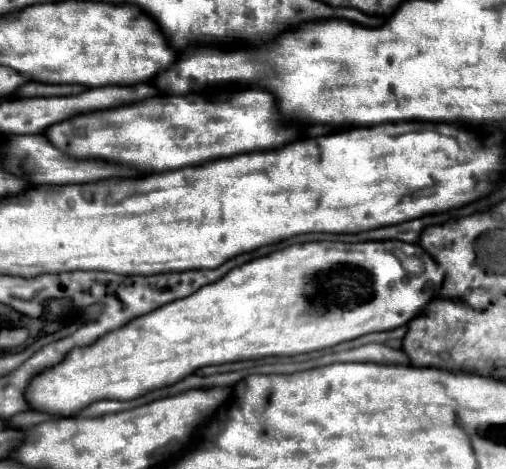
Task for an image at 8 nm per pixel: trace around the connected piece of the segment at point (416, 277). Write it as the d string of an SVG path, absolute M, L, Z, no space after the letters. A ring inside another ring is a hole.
M311 241L311 243L301 243L301 245L289 245L285 249L277 249L265 257L257 257L249 263L243 263L241 267L231 269L225 277L219 281L205 285L203 289L195 291L191 297L183 297L183 301L171 301L171 305L161 305L159 309L153 309L141 317L133 317L123 325L123 329L115 333L105 333L95 341L95 345L87 347L75 347L59 365L53 365L51 369L45 369L43 373L37 373L31 379L31 385L27 385L27 403L31 405L33 411L47 413L47 415L57 415L57 417L71 417L77 415L79 409L85 409L87 405L101 401L101 399L135 399L141 397L153 389L161 389L167 385L173 385L175 381L181 381L183 377L195 373L197 369L205 365L221 365L221 363L231 363L231 361L245 361L245 359L261 359L261 357L271 357L271 355L299 355L299 353L309 353L325 347L333 347L341 341L355 339L365 333L373 331L385 331L385 329L395 329L399 325L405 325L409 319L413 319L433 297L435 289L443 281L443 271L437 267L437 263L419 247L413 243L403 243L403 241L363 241L363 243L339 243L339 241Z

